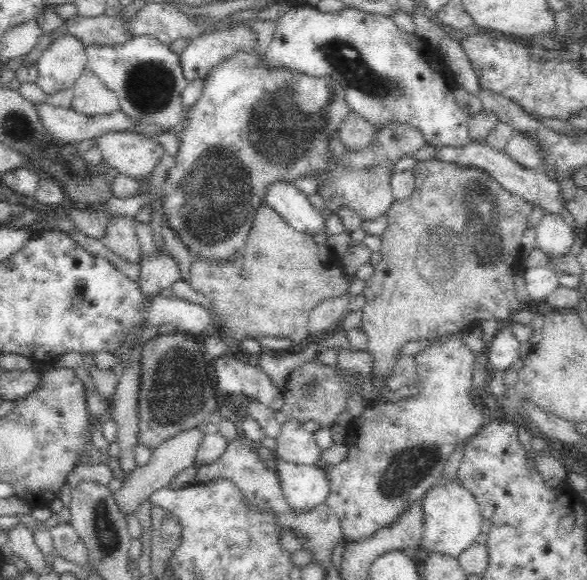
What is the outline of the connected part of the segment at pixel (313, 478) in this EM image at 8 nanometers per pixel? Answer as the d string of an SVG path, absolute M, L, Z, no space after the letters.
M277 462L282 480L282 493L288 508L305 517L318 505L325 503L329 482L318 466Z

